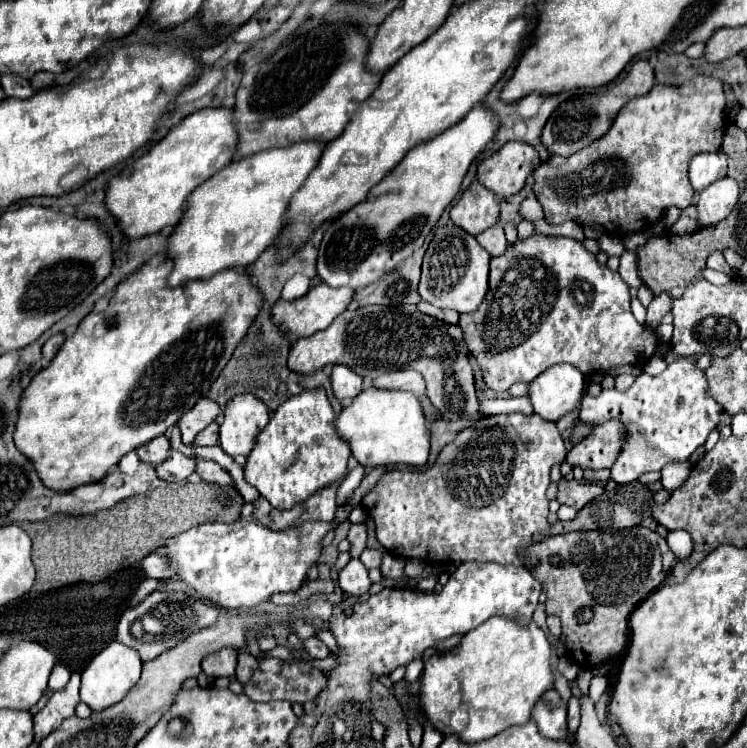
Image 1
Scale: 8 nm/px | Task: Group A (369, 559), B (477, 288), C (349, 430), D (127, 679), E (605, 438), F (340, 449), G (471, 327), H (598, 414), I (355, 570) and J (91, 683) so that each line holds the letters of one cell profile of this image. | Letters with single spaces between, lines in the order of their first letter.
A
B
C
D J
E
F
G
H
I

